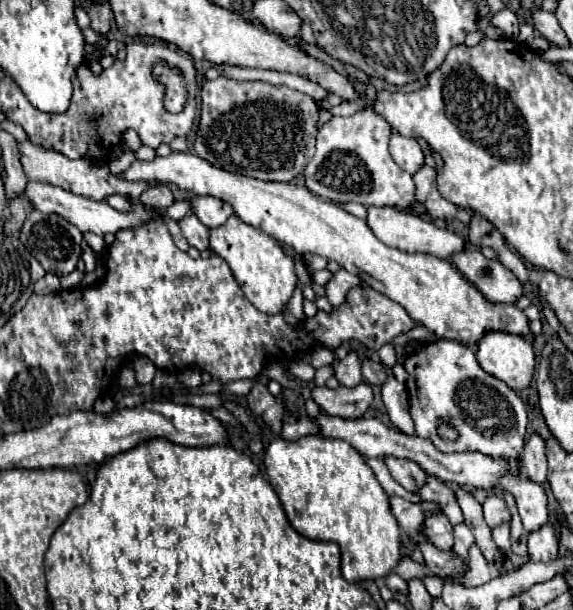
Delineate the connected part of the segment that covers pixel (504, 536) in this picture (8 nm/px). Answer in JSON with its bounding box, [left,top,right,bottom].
[493,521,511,555]

